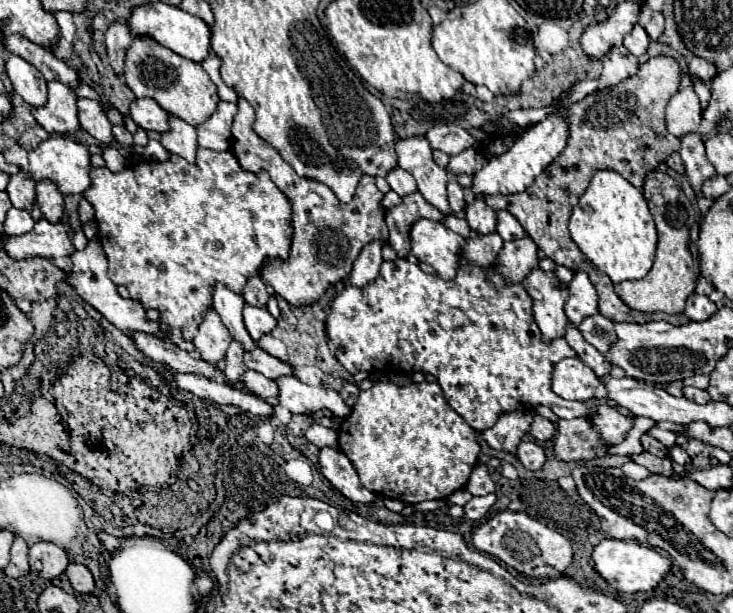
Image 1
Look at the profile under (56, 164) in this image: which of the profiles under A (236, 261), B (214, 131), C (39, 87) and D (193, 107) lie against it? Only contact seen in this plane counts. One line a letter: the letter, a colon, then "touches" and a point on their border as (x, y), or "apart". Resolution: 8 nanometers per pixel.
A: touches (90, 181)
B: apart
C: apart
D: apart

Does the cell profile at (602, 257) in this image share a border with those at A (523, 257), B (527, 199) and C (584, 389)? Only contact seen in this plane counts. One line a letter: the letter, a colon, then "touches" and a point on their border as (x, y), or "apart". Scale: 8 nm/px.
A: apart
B: touches (577, 203)
C: apart

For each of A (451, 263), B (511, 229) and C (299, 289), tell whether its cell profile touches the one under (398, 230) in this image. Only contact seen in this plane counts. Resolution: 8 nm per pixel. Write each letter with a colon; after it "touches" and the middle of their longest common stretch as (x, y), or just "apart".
A: touches (411, 226)
B: apart
C: touches (386, 226)

